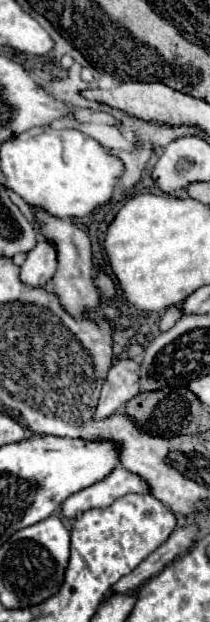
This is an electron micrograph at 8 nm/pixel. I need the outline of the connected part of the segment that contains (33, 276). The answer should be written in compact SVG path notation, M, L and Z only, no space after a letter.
M40 239L36 247L28 253L26 261L20 269L20 279L32 287L44 287L56 273L58 253L54 243L48 239Z

